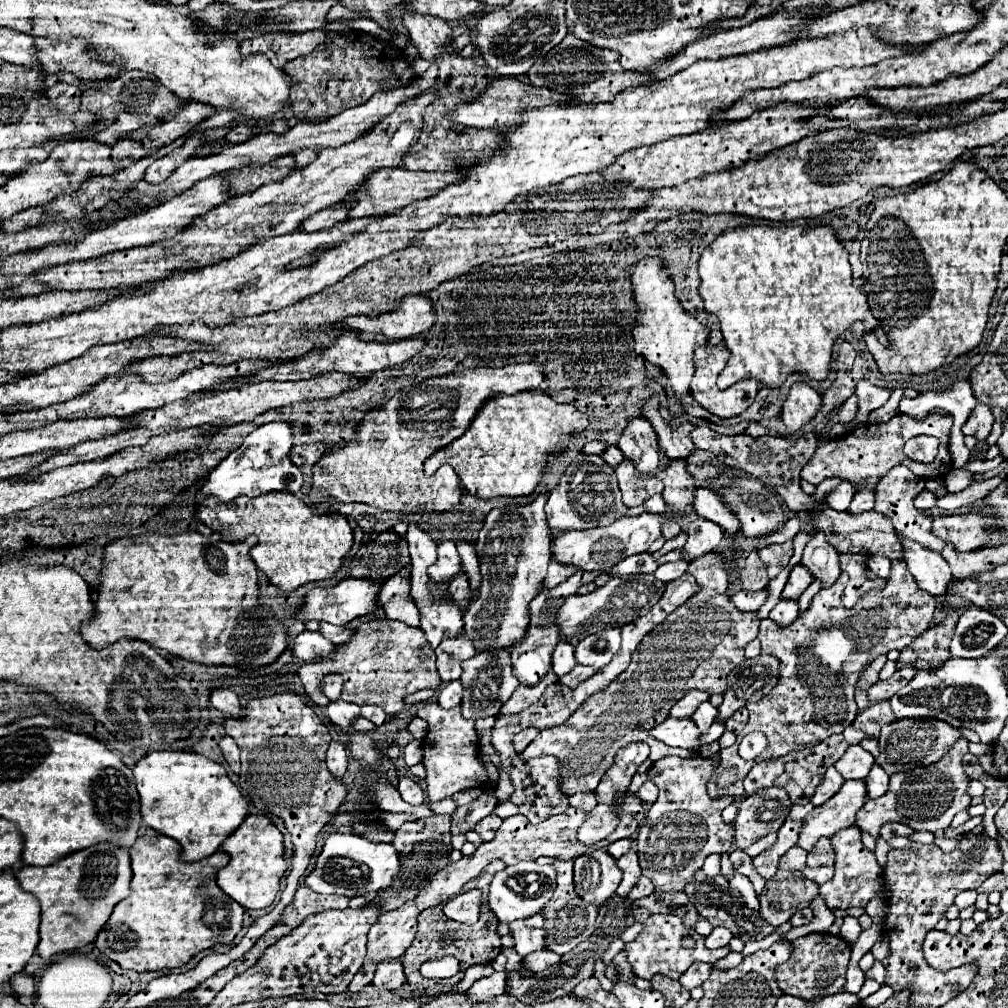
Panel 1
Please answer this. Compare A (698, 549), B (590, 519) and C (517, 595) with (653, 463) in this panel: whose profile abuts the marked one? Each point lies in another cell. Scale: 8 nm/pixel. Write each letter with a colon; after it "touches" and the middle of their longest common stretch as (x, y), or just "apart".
A: apart
B: apart
C: apart

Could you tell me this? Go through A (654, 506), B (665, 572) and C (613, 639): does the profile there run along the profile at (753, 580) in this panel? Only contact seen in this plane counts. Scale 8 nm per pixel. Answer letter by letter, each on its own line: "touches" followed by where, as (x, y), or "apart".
A: apart
B: apart
C: apart

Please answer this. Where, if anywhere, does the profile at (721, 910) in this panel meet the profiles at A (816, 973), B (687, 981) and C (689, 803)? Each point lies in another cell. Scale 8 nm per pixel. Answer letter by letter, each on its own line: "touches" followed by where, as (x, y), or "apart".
A: apart
B: apart
C: touches (692, 878)

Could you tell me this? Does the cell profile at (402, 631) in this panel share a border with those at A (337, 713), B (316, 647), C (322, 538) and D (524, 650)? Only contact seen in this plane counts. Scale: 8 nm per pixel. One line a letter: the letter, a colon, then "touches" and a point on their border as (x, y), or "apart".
A: touches (349, 702)
B: touches (320, 658)
C: apart
D: apart

